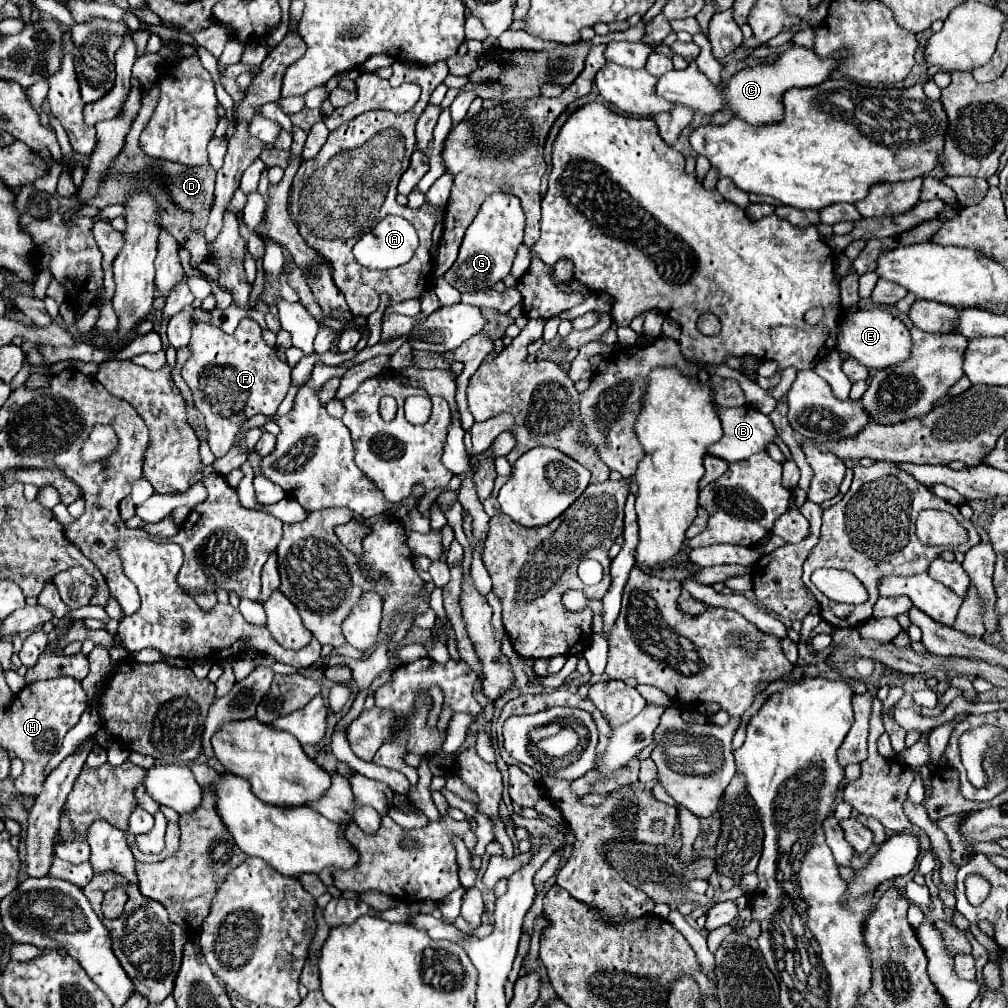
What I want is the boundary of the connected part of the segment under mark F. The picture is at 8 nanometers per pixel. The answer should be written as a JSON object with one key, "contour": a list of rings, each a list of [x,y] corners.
{"contour":[[[249,318],[241,320],[233,334],[223,332],[213,324],[195,324],[191,328],[189,348],[191,358],[183,364],[181,376],[193,392],[193,402],[197,410],[205,416],[209,448],[217,458],[221,458],[231,448],[245,420],[255,414],[277,412],[289,390],[291,366],[279,360],[277,350],[263,340],[259,324]]]}

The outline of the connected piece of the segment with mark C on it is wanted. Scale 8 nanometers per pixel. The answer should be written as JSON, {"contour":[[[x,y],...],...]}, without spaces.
{"contour":[[[793,44],[791,48],[781,52],[775,62],[743,68],[735,76],[731,76],[729,82],[721,84],[713,84],[695,64],[689,64],[683,70],[671,70],[659,78],[657,96],[673,104],[685,104],[695,112],[703,112],[707,116],[713,116],[723,108],[729,108],[735,118],[741,118],[751,126],[765,126],[765,124],[777,124],[785,118],[783,94],[787,90],[811,88],[823,84],[825,80],[829,80],[833,72],[835,72],[833,60],[821,60],[821,56],[813,52],[813,48],[803,48]]]}

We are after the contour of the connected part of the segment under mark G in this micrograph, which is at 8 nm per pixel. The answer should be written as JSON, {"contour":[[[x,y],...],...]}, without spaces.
{"contour":[[[491,194],[483,202],[477,218],[467,228],[463,244],[459,248],[459,258],[449,268],[449,272],[445,272],[443,278],[459,292],[493,288],[495,282],[503,280],[511,272],[513,258],[519,244],[523,242],[523,226],[525,214],[521,202],[511,194]]]}

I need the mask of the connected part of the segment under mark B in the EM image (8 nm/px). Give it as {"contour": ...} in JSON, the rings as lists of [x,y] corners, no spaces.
{"contour":[[[753,406],[719,408],[719,418],[723,422],[723,438],[709,446],[709,454],[727,462],[739,462],[763,452],[777,436],[769,416]]]}

